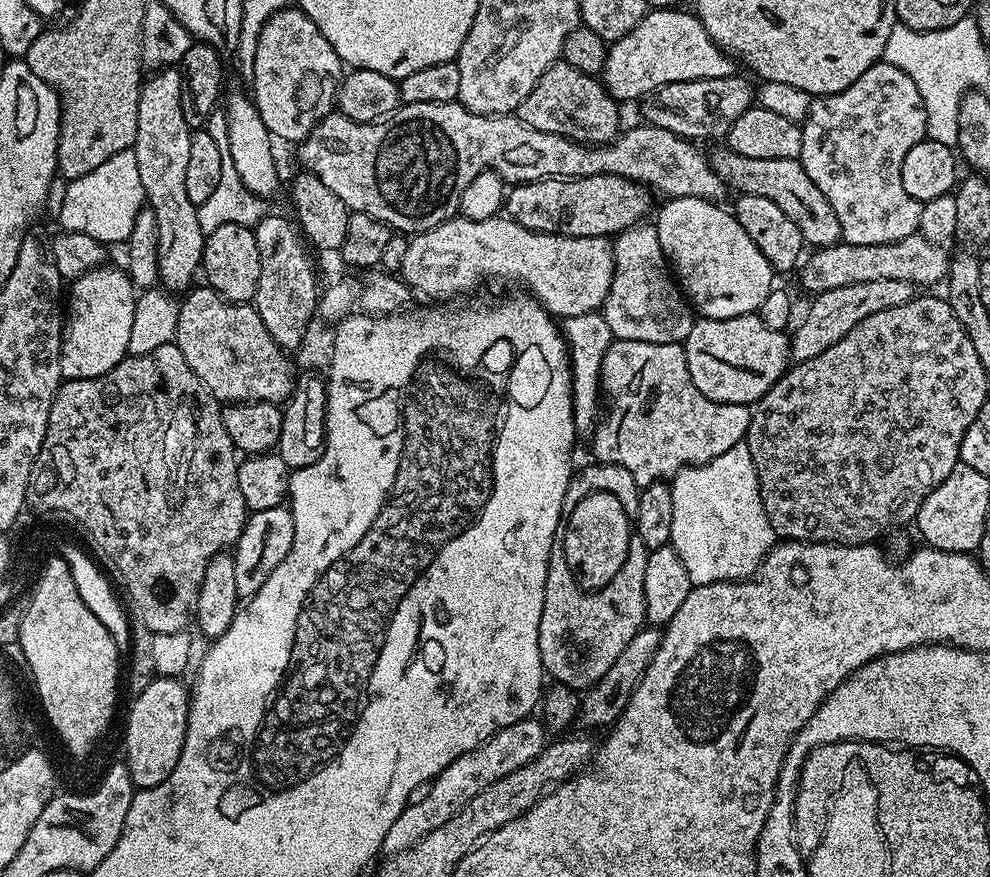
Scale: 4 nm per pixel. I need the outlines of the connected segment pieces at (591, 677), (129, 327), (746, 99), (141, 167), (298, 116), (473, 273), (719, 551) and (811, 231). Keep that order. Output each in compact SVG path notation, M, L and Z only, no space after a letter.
M632 538L629 542L626 560L622 563L622 568L614 575L613 580L596 591L584 591L567 568L563 539L556 539L546 574L542 622L538 626L538 650L544 663L544 671L555 683L564 684L567 688L577 690L596 687L606 674L606 670L610 670L610 666L614 666L614 662L618 662L618 654L622 654L641 628L645 627L646 558L649 551L641 540Z
M101 266L82 274L71 281L72 293L66 296L66 319L64 335L60 342L60 375L64 380L89 380L112 372L118 362L129 355L130 332L134 330L134 314L138 289L132 285L132 279L123 267L108 268Z
M739 74L722 78L702 78L690 82L674 82L662 86L655 93L656 105L652 108L651 123L670 130L676 136L697 138L712 136L716 132L716 120L723 126L730 126L754 104L754 84L743 80Z
M169 66L157 71L153 80L145 79L140 89L138 102L138 134L134 151L138 162L138 178L142 178L144 199L147 207L152 207L152 216L156 219L154 234L158 238L158 270L160 284L169 293L183 293L193 287L192 279L198 276L204 263L205 233L198 222L198 206L190 202L186 195L186 165L190 163L190 142L193 129L188 127L185 115L182 114L182 82L184 81L181 69Z
M299 7L284 8L278 14L274 14L262 26L262 34L258 38L258 50L254 56L254 66L250 69L252 76L252 88L250 95L256 102L258 114L262 114L262 122L266 122L266 130L277 141L293 140L299 142L305 140L322 122L322 118L333 115L338 104L340 82L346 75L346 65L338 58L334 46L322 38L322 30L310 22L310 18Z
M501 214L494 218L482 218L481 220L465 220L463 218L453 218L442 222L433 228L427 228L425 232L415 233L409 239L409 249L406 250L406 256L402 260L399 269L399 275L407 282L408 287L417 293L425 292L428 296L437 296L437 301L448 302L451 296L456 296L459 292L468 292L471 288L479 286L483 280L517 280L520 284L525 284L527 291L531 293L535 299L546 311L552 313L556 318L567 318L569 316L577 316L578 314L586 314L587 312L595 312L603 309L604 300L608 296L608 291L612 285L612 279L616 273L616 254L614 244L609 237L606 236L562 236L554 232L534 232L526 226L522 226L516 220L509 218L507 215Z
M747 443L730 446L726 454L705 464L689 464L676 473L670 487L674 498L670 547L682 558L690 582L695 586L755 576L778 537L762 506L758 474Z
M721 146L716 153L711 153L712 169L722 178L725 185L737 188L740 194L758 194L758 198L770 198L774 206L786 213L786 218L802 230L805 245L817 248L831 248L833 244L841 243L842 237L838 218L834 210L830 210L830 202L826 202L826 194L810 182L810 174L800 165L799 159L794 160L759 160L746 158L734 149Z

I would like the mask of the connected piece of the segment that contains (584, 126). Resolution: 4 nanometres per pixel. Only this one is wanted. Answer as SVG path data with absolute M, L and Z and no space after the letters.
M563 62L552 64L546 74L538 78L534 90L528 95L527 108L534 130L546 130L546 134L558 134L589 146L613 143L622 128L621 105L603 83L597 77L582 74L582 70L574 70L574 66Z

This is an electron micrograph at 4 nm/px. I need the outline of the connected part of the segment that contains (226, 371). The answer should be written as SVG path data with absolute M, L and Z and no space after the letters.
M207 286L193 287L178 304L178 326L174 342L182 350L182 358L190 362L190 370L198 374L198 378L221 402L243 402L245 400L261 400L271 404L287 401L294 387L294 371L289 353L270 338L270 330L262 326L262 318L258 318L255 307L251 303L235 304L224 300L212 288Z

